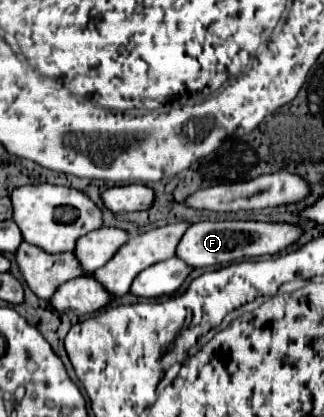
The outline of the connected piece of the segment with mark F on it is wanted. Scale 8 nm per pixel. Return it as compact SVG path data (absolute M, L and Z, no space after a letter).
M200 221L194 223L178 243L178 257L190 267L212 267L250 257L276 255L294 245L304 229L292 223L262 223L262 221Z

